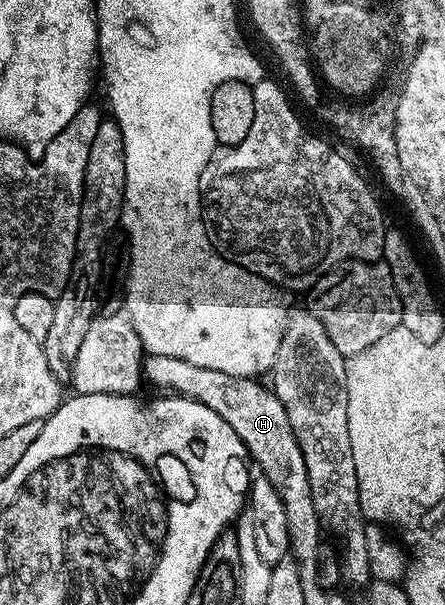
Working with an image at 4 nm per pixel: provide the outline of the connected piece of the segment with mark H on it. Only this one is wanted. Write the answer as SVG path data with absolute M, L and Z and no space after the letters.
M209 370L209 380L217 380L217 388L225 388L225 396L217 396L217 404L211 405L211 410L215 410L219 414L219 418L223 418L223 422L227 422L227 426L231 426L231 430L235 430L235 434L239 434L239 438L245 443L245 451L251 457L252 463L258 464L260 475L267 477L275 490L279 490L279 496L283 498L283 504L287 510L287 530L289 531L289 551L292 559L298 561L300 564L309 564L309 560L317 560L323 547L323 529L317 511L315 510L315 502L311 498L311 482L307 478L307 462L303 462L303 450L299 448L299 438L295 438L295 430L291 430L291 418L287 418L287 410L283 410L283 402L279 402L277 395L273 393L272 387L261 385L262 381L257 378L250 378L247 376L232 376L231 374L223 374L219 370Z

